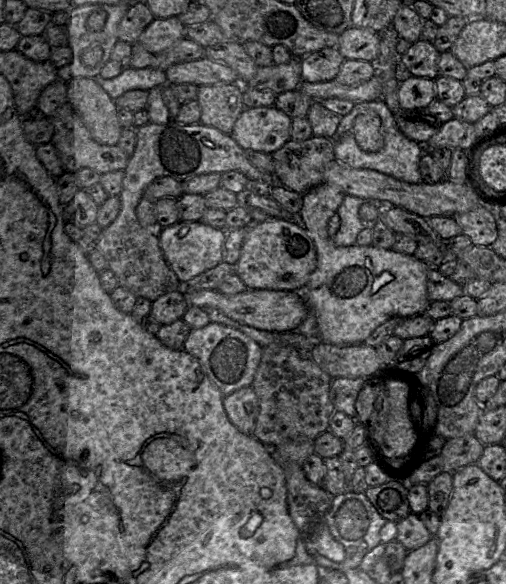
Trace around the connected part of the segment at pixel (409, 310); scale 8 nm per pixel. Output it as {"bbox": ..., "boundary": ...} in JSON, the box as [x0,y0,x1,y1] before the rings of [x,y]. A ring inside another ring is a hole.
{"bbox":[293,182,431,346],"boundary":[[[322,182],[302,194],[302,206],[298,218],[293,219],[304,226],[314,242],[317,264],[303,288],[305,301],[313,312],[318,326],[318,339],[337,346],[361,344],[382,323],[394,318],[410,318],[423,314],[431,303],[427,295],[427,275],[430,268],[414,255],[374,246],[336,246],[328,235],[329,219],[341,205],[345,193],[336,186]]]}

